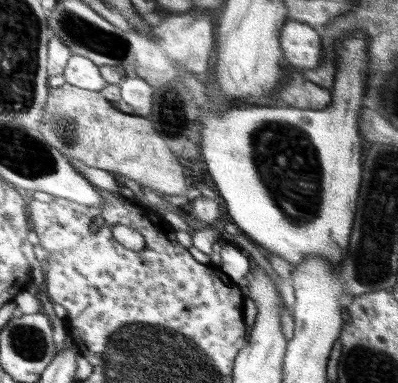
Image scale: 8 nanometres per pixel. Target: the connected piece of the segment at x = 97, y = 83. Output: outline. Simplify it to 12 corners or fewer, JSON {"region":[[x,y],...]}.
{"region":[[71,55],[62,72],[67,83],[100,91],[108,82],[100,66]]}

